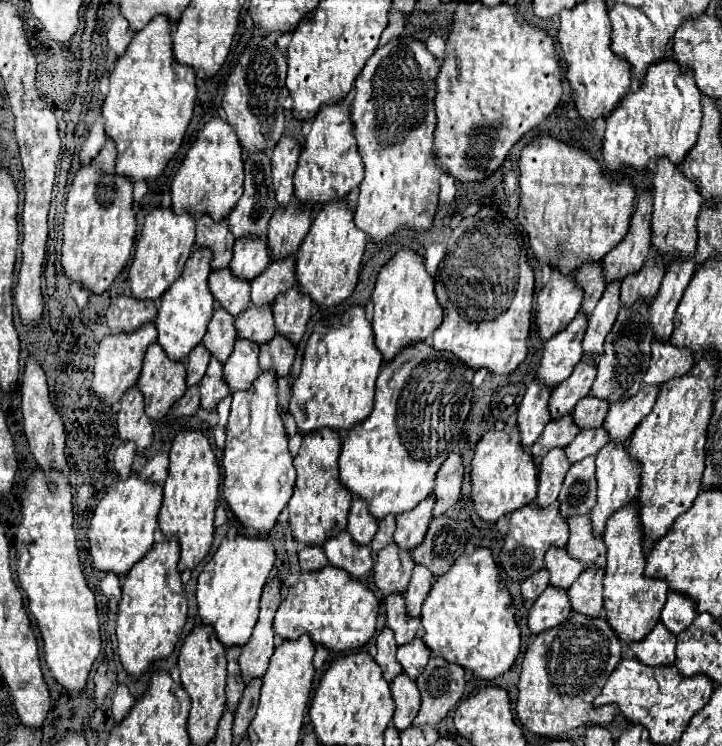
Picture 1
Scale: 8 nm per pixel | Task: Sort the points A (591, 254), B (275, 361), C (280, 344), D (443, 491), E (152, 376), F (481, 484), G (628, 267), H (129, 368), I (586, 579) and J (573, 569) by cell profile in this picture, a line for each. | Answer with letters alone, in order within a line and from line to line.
A
B C
D
E
F
G
H
I
J

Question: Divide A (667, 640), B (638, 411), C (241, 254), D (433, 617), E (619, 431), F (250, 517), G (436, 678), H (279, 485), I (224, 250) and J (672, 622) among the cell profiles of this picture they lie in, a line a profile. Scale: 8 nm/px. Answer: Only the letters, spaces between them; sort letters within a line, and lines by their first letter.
A
B E
C
D
F H
G
I
J

